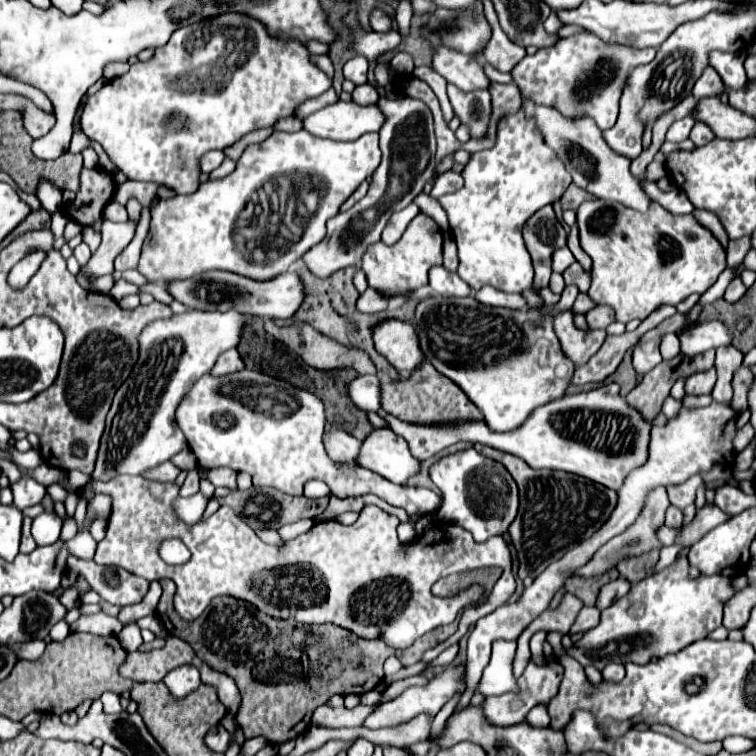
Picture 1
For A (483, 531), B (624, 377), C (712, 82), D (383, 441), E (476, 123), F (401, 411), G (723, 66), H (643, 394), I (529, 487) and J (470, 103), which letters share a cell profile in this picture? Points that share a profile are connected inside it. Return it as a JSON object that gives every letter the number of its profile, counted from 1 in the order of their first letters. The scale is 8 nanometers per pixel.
{"A":1,"B":2,"C":3,"D":4,"E":5,"F":6,"G":7,"H":8,"I":9,"J":5}

